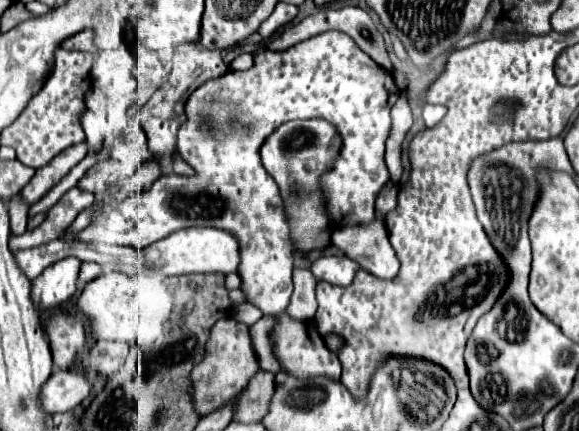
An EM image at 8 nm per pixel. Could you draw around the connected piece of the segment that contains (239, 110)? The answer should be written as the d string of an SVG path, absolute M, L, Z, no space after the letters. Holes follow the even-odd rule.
M323 32L323 34L317 34L317 36L313 36L313 38L307 38L307 40L299 42L299 44L295 44L295 46L283 50L283 52L271 52L271 50L259 52L259 54L255 54L255 64L253 64L249 70L243 70L243 72L227 72L227 74L223 74L221 78L215 78L215 80L209 80L209 82L201 84L201 86L189 96L189 102L185 104L185 112L189 114L189 118L187 118L185 126L181 126L181 134L179 134L179 138L177 138L177 142L179 142L177 148L181 150L183 160L185 160L187 164L191 164L197 174L191 176L191 178L187 178L187 176L177 176L177 174L167 174L167 176L157 178L149 190L143 190L143 192L139 192L139 194L133 198L133 212L131 212L131 214L109 214L109 216L105 216L101 222L91 224L89 228L81 230L81 232L77 234L77 240L81 240L81 242L109 242L109 244L133 246L133 248L139 248L139 250L141 250L141 248L145 248L145 246L149 246L149 244L153 244L153 242L157 242L157 240L169 236L171 232L181 230L181 228L189 228L189 226L213 226L213 228L223 228L223 230L229 230L229 232L237 234L237 238L239 238L239 242L241 242L241 266L239 266L241 290L247 294L247 300L249 300L251 304L255 304L257 308L263 310L263 314L275 314L275 316L279 316L279 324L277 324L277 330L275 330L275 334L273 334L273 342L275 342L273 348L277 350L277 358L281 358L281 364L283 364L291 374L297 374L297 378L307 378L307 376L317 376L317 374L329 374L329 378L339 378L339 376L341 376L341 364L339 364L339 360L337 360L337 354L333 354L333 352L325 346L325 340L317 334L314 322L309 321L308 324L301 324L301 322L295 322L295 320L287 318L287 314L283 312L283 310L287 308L287 304L289 304L291 294L293 294L293 280L291 280L291 274L293 274L293 260L295 260L297 246L295 246L293 236L291 236L289 214L285 212L285 204L283 204L279 186L277 186L277 182L267 174L267 170L263 168L261 158L259 158L259 148L261 148L261 144L265 142L265 138L267 138L275 128L279 128L281 124L285 124L285 122L289 122L289 120L323 118L323 120L331 122L331 124L337 128L337 134L341 136L341 148L337 150L337 156L331 160L329 168L319 176L319 192L325 196L325 208L329 210L329 216L331 216L329 226L331 226L331 228L335 226L335 230L337 230L337 228L343 228L343 226L369 224L369 222L375 220L375 200L377 200L377 194L379 194L381 188L389 182L389 170L387 170L387 166L385 166L385 142L387 142L389 132L391 132L391 126L393 126L393 122L391 122L391 108L395 106L397 98L399 98L399 88L397 88L397 84L395 84L395 80L393 80L393 74L387 72L387 70L383 70L381 66L377 66L377 64L375 64L363 50L359 50L359 46L357 46L347 34L343 34L343 32ZM204 120L214 122L217 127L215 135L211 136L205 134L205 132L199 128L199 125Z

